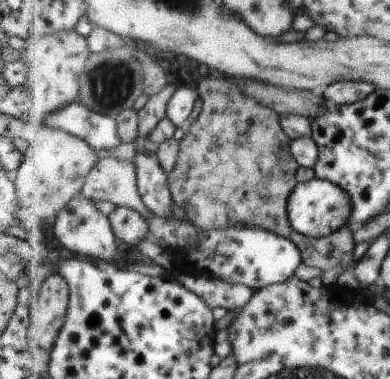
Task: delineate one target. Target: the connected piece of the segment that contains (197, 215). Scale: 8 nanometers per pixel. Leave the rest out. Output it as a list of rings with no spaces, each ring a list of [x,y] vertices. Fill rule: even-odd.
[[[205,73],[198,83],[202,109],[194,123],[180,140],[181,148],[176,167],[169,173],[169,186],[173,201],[186,211],[188,220],[199,229],[212,231],[214,228],[232,227],[234,224],[258,226],[291,239],[301,248],[304,263],[322,271],[336,269],[338,273],[354,265],[354,248],[357,243],[352,227],[342,229],[326,237],[303,236],[293,228],[289,220],[289,197],[298,187],[298,160],[291,151],[291,137],[283,130],[281,116],[271,107],[258,103],[243,93],[242,87],[230,79]]]

